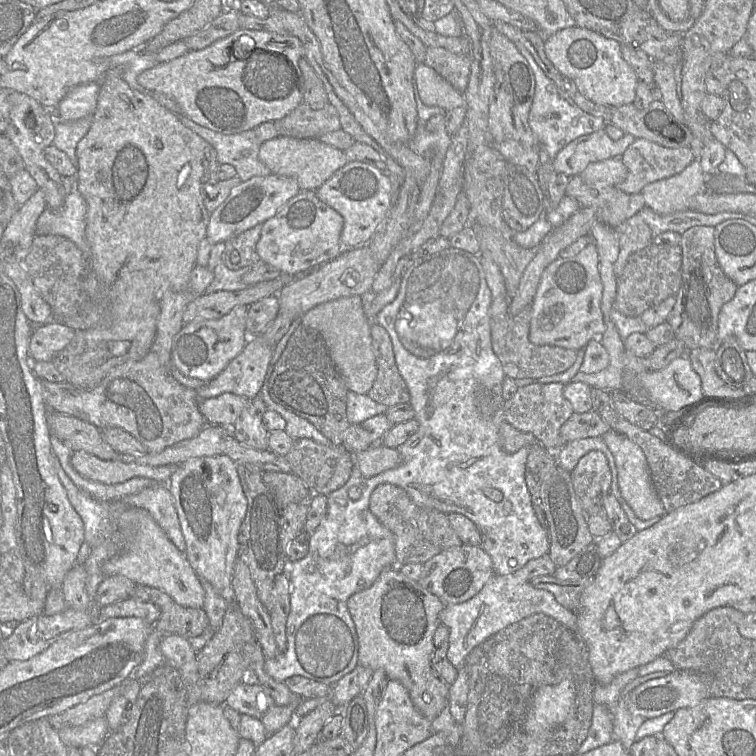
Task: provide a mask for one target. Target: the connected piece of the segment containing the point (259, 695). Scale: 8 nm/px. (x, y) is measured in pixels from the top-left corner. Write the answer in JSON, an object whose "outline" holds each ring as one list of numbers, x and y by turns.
{"outline":[[245,681,233,688,225,704,240,715,246,714,260,720,271,707,277,705,267,688]]}

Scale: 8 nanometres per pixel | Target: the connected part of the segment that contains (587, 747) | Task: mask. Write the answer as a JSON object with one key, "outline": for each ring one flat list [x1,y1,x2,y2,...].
{"outline":[[595,703,588,736,576,754,583,755,612,742,613,739,613,712,606,706]]}

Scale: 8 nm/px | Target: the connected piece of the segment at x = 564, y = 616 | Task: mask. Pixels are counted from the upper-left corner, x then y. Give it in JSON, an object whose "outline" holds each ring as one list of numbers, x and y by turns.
{"outline":[[494,574,477,595,463,603,445,605,440,612,440,623,449,629,447,659,459,668,464,665,471,651,484,641,510,625,538,613,554,618,577,634,577,612,559,604,551,592,537,589,530,582,519,580,513,574]]}

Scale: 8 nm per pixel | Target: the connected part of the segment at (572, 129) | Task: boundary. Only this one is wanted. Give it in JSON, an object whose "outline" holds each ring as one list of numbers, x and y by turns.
{"outline":[[515,44,531,66,536,81,535,94,529,112,529,125,537,143,545,147,551,160,562,148,576,138,605,128,605,121,601,117,581,109,566,92,544,73,533,55,522,44]]}

